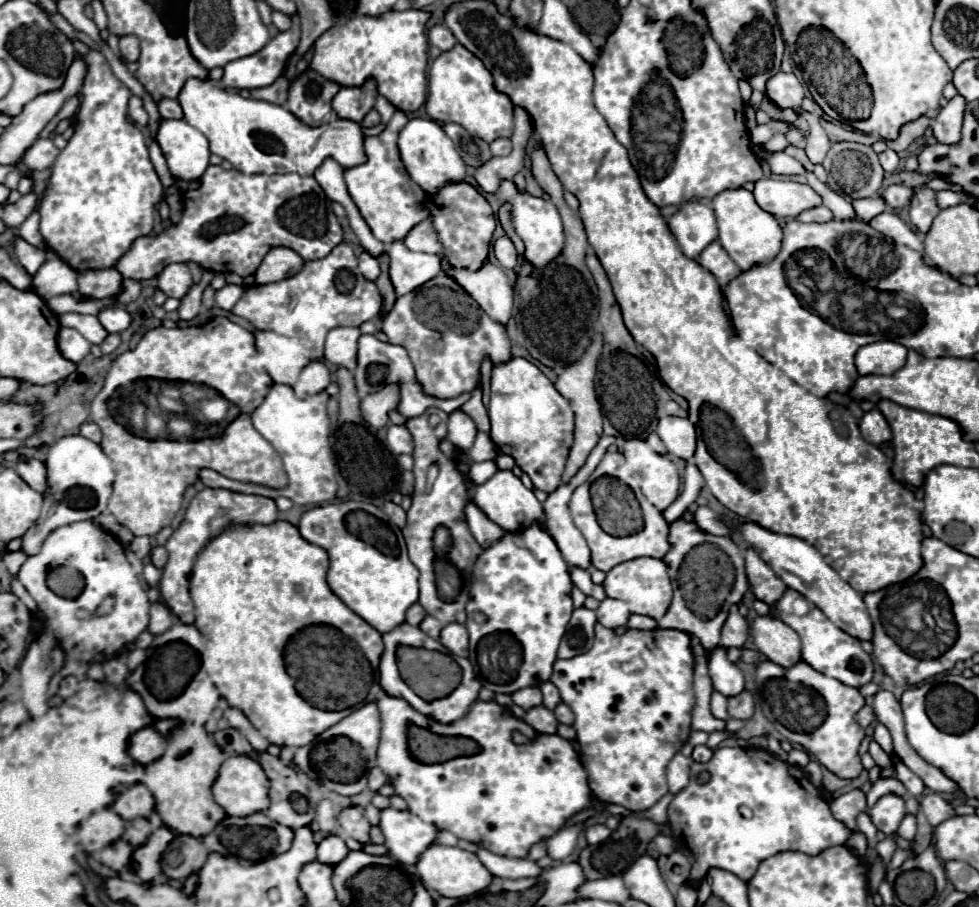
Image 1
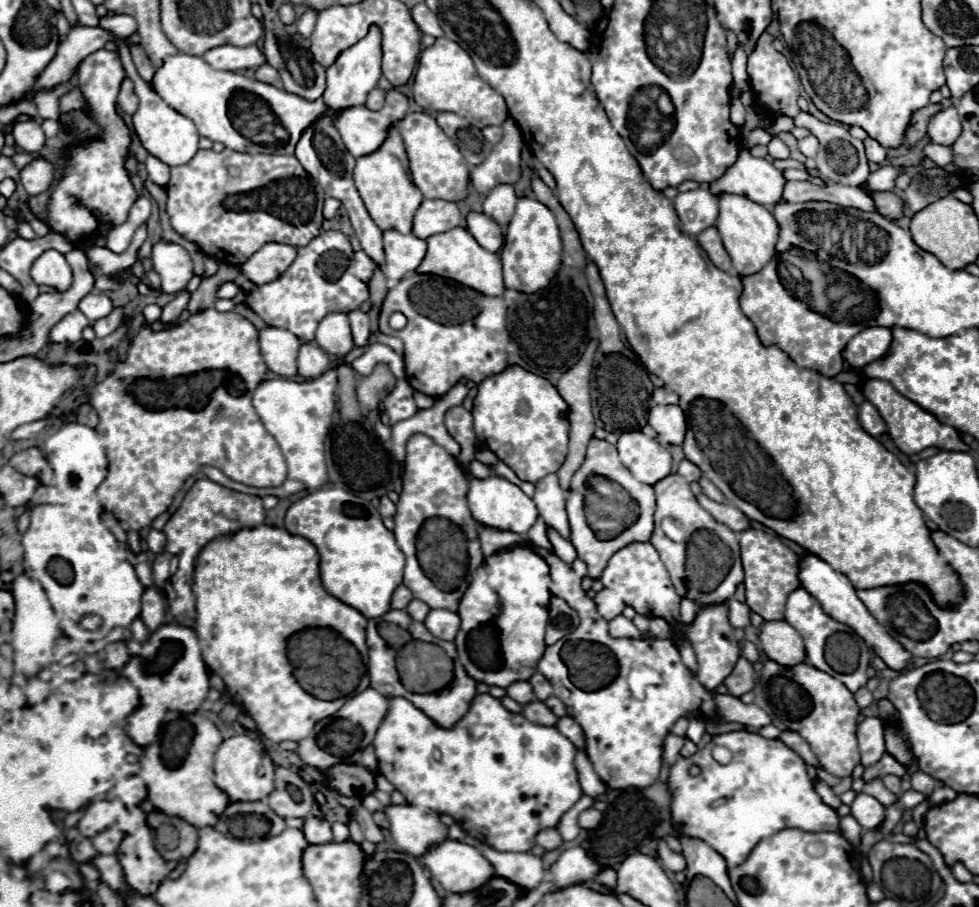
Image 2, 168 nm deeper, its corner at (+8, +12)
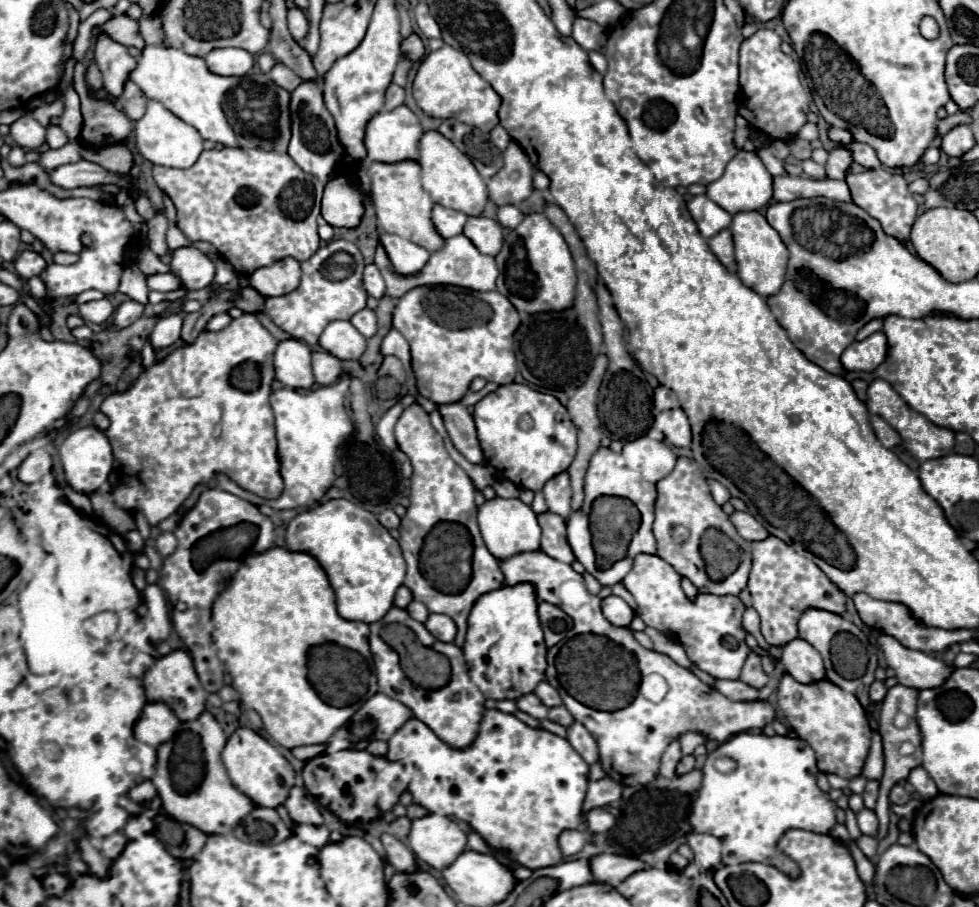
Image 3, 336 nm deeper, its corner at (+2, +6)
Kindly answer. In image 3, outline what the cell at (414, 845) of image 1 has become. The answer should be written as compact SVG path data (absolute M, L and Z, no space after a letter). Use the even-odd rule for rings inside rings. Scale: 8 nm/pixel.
M428 814L424 818L412 820L406 842L416 858L436 870L442 870L446 864L454 862L458 852L464 852L466 832L462 832L458 824L446 816Z

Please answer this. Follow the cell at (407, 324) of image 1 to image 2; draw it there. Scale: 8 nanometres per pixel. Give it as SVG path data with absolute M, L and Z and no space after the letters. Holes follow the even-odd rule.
M406 274L392 290L388 290L388 298L380 312L380 332L404 342L406 380L414 386L414 390L432 398L444 396L462 378L478 384L508 366L504 298L484 296L454 280L434 274ZM392 312L406 314L408 324L404 330L396 332L388 326Z

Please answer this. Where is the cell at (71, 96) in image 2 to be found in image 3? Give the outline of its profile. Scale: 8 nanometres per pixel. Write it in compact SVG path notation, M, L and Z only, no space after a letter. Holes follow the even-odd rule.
M94 62L88 66L88 72L86 72L86 82L88 82L90 90L94 90L94 92L102 88L102 72L98 70L98 66L96 66Z

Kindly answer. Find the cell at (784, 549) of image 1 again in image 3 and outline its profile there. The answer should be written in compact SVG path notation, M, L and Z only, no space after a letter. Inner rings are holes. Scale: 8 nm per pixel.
M874 630L874 636L878 638L878 646L882 648L888 666L894 668L898 682L904 686L916 690L938 688L938 684L942 684L942 680L946 680L946 676L956 670L954 666L946 664L944 660L932 654L904 648L896 638L888 634Z

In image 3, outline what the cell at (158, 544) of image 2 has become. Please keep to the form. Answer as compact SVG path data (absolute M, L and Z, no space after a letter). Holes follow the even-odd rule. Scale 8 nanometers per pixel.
M162 532L162 534L156 538L156 550L158 550L160 556L164 556L164 558L174 552L176 544L178 544L178 540L176 540L176 536L174 536L172 532Z

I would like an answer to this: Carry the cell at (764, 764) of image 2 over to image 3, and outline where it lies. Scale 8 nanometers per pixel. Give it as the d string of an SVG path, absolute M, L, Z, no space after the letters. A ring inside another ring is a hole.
M740 732L720 744L704 762L704 780L692 804L690 824L694 832L712 834L722 840L722 862L762 862L798 878L798 864L778 850L778 840L790 828L828 834L836 824L834 802L816 784L814 750L802 738L764 736ZM716 758L732 758L736 768L722 774L714 768Z

